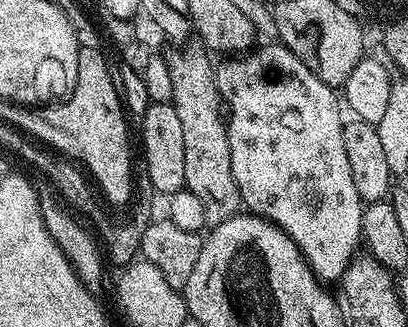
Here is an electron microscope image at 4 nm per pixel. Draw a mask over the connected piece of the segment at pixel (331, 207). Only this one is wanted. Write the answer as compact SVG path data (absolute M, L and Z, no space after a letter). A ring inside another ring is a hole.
M281 44L262 45L266 46L259 45L241 56L231 57L234 58L231 62L219 65L216 70L218 93L228 107L232 176L236 176L243 207L259 218L276 223L300 248L319 282L337 283L363 245L364 203L360 192L356 192L352 168L348 168L343 107L339 95L338 98L334 95L337 94L335 87L324 84L290 49Z

